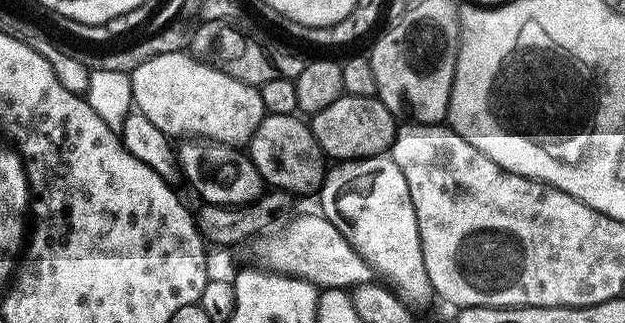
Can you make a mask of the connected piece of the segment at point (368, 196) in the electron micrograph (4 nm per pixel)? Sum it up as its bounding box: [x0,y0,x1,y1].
[317,155,436,307]

